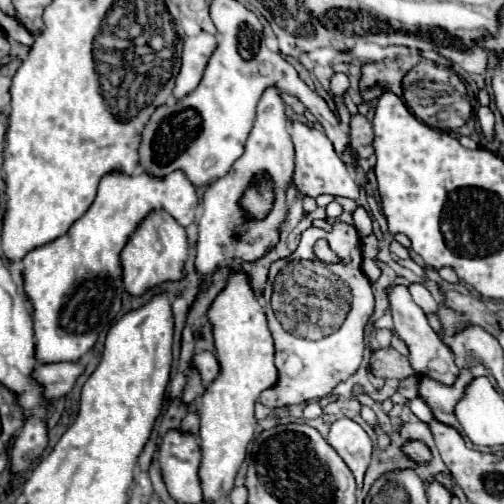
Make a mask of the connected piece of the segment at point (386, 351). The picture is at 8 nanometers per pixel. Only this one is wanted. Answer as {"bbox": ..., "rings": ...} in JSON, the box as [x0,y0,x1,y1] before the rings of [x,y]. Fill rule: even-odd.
{"bbox":[370,346,412,380],"rings":[[[392,346],[374,350],[370,356],[370,370],[374,376],[380,378],[396,378],[402,380],[412,374],[412,366],[406,356],[402,356],[398,350]]]}

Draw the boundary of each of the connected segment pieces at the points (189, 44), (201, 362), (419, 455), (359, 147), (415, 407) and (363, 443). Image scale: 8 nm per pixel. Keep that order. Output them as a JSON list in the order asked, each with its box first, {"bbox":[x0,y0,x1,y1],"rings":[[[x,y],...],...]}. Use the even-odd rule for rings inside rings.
[{"bbox":[174,32,216,98],"rings":[[[200,32],[192,38],[184,40],[182,48],[182,68],[176,76],[176,88],[174,88],[174,98],[184,98],[190,94],[202,80],[204,68],[216,50],[216,36],[208,32]]]},{"bbox":[192,352,220,384],"rings":[[[212,352],[196,354],[196,356],[192,358],[192,364],[194,364],[196,368],[200,368],[200,376],[202,376],[202,380],[204,380],[206,384],[210,384],[210,382],[218,376],[218,372],[220,372],[220,364],[218,364],[218,360],[216,360],[216,356],[214,356]]]},{"bbox":[404,440,432,462],"rings":[[[414,440],[414,442],[406,442],[404,450],[406,450],[406,454],[408,454],[412,460],[416,460],[416,462],[428,462],[428,460],[432,458],[428,446],[422,444],[422,442],[418,442],[418,440]]]},{"bbox":[350,114,374,158],"rings":[[[356,114],[350,120],[350,146],[360,158],[370,158],[374,154],[372,148],[372,124],[366,120],[366,116]]]},{"bbox":[410,398,434,422],"rings":[[[414,398],[414,400],[410,400],[410,410],[412,410],[412,414],[418,418],[418,420],[422,420],[422,422],[430,422],[434,416],[432,416],[432,412],[430,412],[430,408],[428,408],[428,404],[422,400],[422,398]]]},{"bbox":[326,418,372,487],"rings":[[[350,418],[332,422],[326,442],[340,454],[346,466],[352,470],[357,486],[362,487],[364,472],[372,462],[372,440],[370,436]]]}]

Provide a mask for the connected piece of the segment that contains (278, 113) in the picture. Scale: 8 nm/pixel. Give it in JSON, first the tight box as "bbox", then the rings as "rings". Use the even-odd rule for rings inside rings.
{"bbox":[194,88,294,288],"rings":[[[268,88],[258,106],[254,126],[246,140],[244,154],[234,162],[232,170],[222,178],[212,182],[204,194],[204,214],[198,222],[198,240],[196,240],[196,258],[194,266],[202,278],[202,288],[208,288],[212,282],[212,274],[220,268],[220,264],[228,264],[232,260],[256,262],[264,254],[268,254],[278,244],[278,232],[286,218],[286,192],[292,184],[294,174],[294,146],[288,134],[288,120],[284,114],[284,104],[278,96],[276,88]],[[256,176],[270,176],[274,180],[276,202],[266,220],[252,220],[240,208],[240,196],[250,186],[250,180]]]}

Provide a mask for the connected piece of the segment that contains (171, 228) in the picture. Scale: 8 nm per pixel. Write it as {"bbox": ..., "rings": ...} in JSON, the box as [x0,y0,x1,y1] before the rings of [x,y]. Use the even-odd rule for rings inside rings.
{"bbox":[120,210,188,296],"rings":[[[152,210],[128,238],[120,252],[124,286],[132,296],[142,296],[148,288],[166,280],[180,280],[184,276],[184,262],[188,258],[188,238],[184,228],[164,210]]]}

